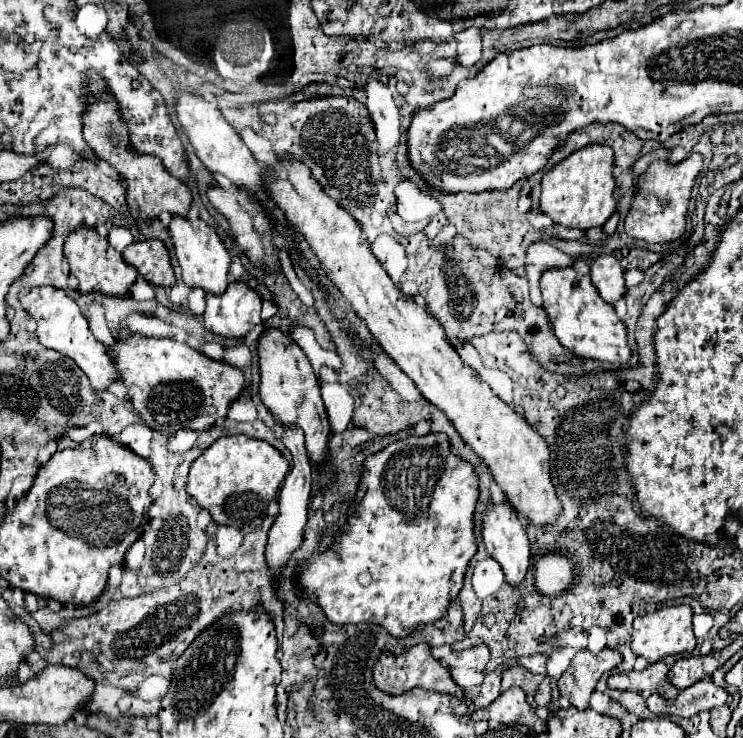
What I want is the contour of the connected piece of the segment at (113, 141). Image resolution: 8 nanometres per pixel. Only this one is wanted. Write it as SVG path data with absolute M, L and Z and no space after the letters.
M95 73L89 75L89 95L101 95L101 103L89 105L89 109L83 113L83 137L89 143L89 147L95 151L95 155L109 165L113 165L121 177L127 181L127 205L135 219L139 221L153 221L161 213L171 213L179 217L187 217L191 209L191 191L185 183L171 177L169 171L163 167L161 159L155 155L137 155L129 147L127 127L121 121L119 107L103 91L103 79Z

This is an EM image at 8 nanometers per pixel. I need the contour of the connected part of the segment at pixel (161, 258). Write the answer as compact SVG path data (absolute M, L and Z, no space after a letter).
M145 239L145 241L131 243L123 251L123 259L125 259L125 263L133 265L147 283L159 285L159 287L175 285L171 257L169 257L169 251L163 241Z

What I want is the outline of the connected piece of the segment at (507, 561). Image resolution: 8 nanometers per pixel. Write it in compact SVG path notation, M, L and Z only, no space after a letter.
M493 503L483 513L483 543L487 547L487 553L501 565L505 573L505 581L511 587L519 587L529 569L529 541L515 509L509 503L503 503L503 505Z

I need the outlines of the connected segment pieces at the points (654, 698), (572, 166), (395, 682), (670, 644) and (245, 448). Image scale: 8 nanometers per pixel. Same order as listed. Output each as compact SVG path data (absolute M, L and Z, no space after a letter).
M701 679L695 685L683 689L675 699L663 699L657 693L653 693L647 699L647 707L657 717L693 717L701 711L709 711L713 707L719 707L727 701L727 691L723 687L717 687L709 679Z
M591 143L573 151L569 157L559 161L541 179L539 209L553 219L555 225L569 229L591 229L601 227L615 211L615 179L613 179L613 151L607 145Z
M419 643L401 655L393 655L389 651L383 651L373 667L373 679L375 679L375 685L389 695L401 695L413 687L421 687L427 691L437 691L437 693L445 693L445 695L453 695L457 699L463 699L463 689L453 681L449 669L445 669L431 655L431 647L427 643Z
M689 605L677 607L663 607L655 613L641 615L633 621L633 637L631 637L631 651L635 655L645 657L649 663L655 663L667 655L675 653L693 653L695 649L695 635L691 629L693 611Z
M245 435L221 437L193 461L187 493L211 513L215 523L249 531L253 523L267 517L267 507L277 497L287 471L287 459L269 443Z

